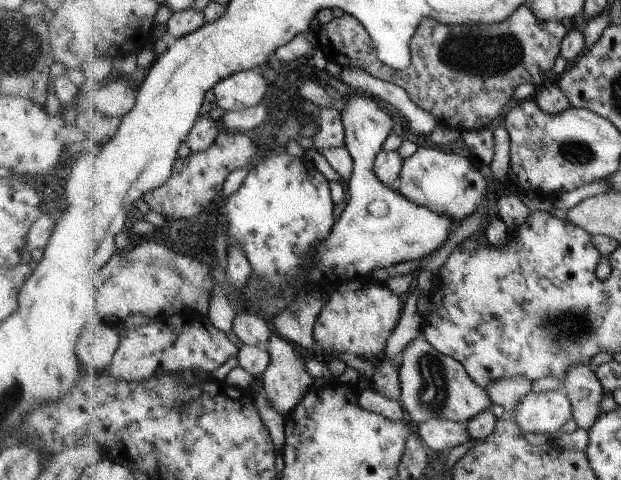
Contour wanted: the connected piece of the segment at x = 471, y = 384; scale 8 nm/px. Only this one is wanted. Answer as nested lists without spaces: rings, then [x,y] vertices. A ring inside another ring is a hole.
[[[419,337],[409,342],[400,360],[399,402],[415,425],[439,417],[466,424],[481,411],[492,408],[489,392],[470,376],[464,364],[454,357],[441,354],[427,339]]]

